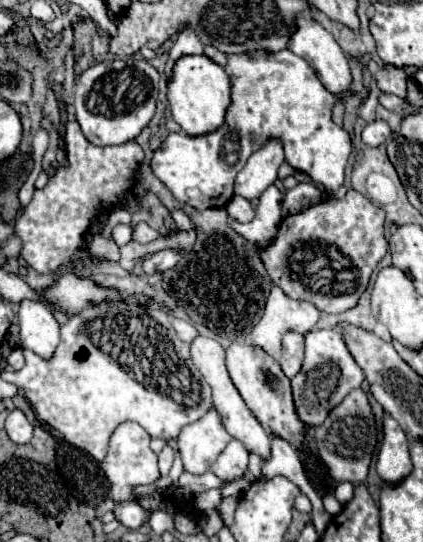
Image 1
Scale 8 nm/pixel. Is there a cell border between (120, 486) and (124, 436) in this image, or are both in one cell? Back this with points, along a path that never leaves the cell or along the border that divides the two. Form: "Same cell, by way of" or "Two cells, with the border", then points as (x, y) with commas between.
Same cell, by way of (120, 461)

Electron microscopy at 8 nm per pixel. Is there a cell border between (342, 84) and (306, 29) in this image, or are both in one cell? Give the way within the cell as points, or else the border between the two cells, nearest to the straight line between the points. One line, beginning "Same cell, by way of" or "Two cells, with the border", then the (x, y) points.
Same cell, by way of (343, 83), (334, 62)

